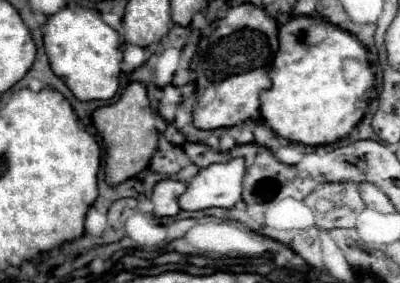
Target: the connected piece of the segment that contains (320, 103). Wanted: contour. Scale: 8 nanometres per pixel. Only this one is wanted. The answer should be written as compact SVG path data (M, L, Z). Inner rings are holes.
M293 16L279 28L279 50L269 76L273 86L261 94L263 120L281 138L307 146L333 144L347 136L363 118L375 82L367 48L347 30L317 16Z

